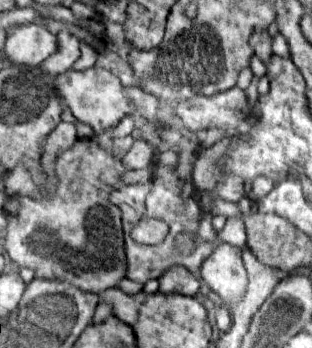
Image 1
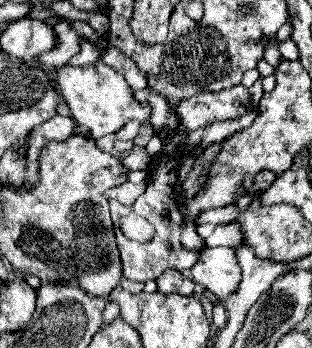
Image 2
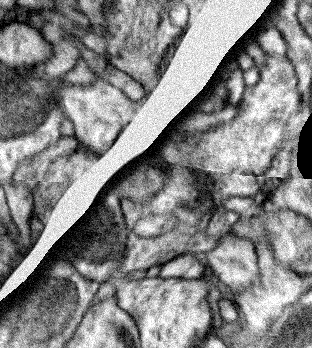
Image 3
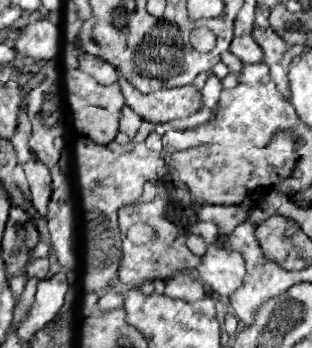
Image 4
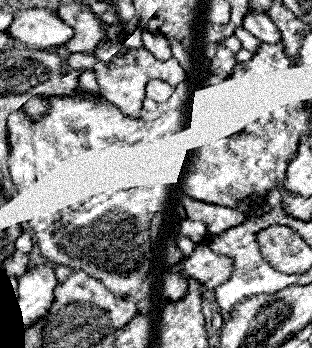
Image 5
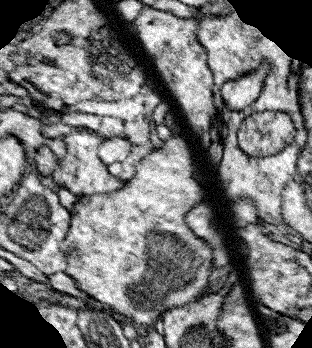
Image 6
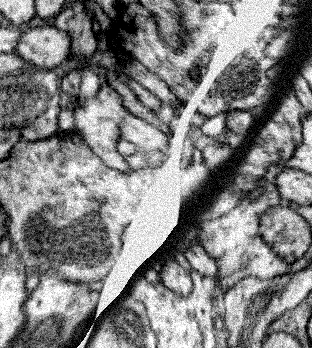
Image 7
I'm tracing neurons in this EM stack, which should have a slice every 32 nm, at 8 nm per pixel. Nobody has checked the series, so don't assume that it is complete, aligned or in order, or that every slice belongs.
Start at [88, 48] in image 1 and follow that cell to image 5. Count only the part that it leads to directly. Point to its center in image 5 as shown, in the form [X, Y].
[86, 61]

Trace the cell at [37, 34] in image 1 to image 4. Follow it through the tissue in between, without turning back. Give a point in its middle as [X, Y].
[43, 41]

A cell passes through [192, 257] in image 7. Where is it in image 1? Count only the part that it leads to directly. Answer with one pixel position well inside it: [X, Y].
[224, 272]

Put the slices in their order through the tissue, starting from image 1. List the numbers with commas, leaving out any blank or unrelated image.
1, 2, 3, 4, 5, 6, 7

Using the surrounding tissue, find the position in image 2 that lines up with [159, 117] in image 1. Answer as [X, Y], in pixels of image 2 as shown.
[164, 119]

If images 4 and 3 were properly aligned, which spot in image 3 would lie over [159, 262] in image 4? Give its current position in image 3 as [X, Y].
[163, 248]

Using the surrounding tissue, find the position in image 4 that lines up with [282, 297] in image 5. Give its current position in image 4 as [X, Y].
[292, 298]

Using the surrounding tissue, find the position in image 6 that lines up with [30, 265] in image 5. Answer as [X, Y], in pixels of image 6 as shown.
[143, 346]

